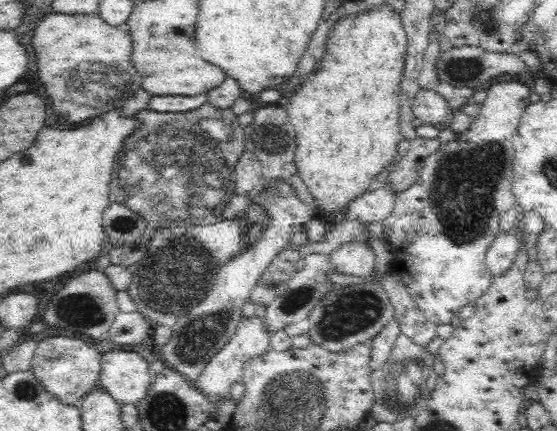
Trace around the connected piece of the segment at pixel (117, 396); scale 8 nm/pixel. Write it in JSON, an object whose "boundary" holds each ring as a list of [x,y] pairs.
{"boundary":[[[125,350],[107,352],[99,366],[99,386],[121,404],[143,400],[153,384],[150,363],[141,355]]]}

